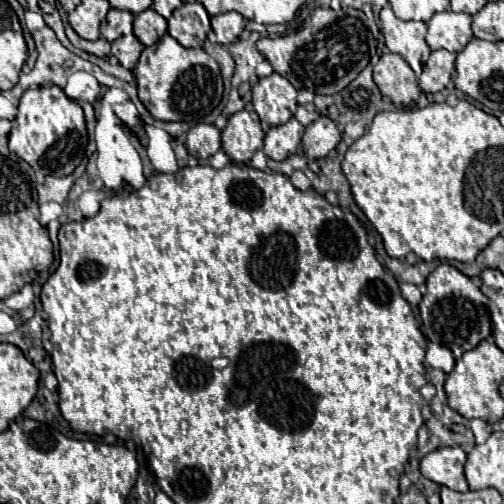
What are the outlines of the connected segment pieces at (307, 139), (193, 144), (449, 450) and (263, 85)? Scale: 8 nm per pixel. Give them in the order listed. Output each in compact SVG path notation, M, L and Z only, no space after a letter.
M321 115L311 125L305 127L303 149L309 159L321 159L327 157L329 151L333 151L339 141L341 141L339 127L329 117Z
M195 125L187 131L185 147L189 155L193 155L199 161L207 161L213 153L221 149L221 131L215 125Z
M441 447L421 459L421 473L423 477L449 489L467 491L469 485L463 475L463 465L465 451L461 447Z
M271 73L255 83L251 103L261 123L265 121L267 125L281 125L295 115L297 89L283 75Z

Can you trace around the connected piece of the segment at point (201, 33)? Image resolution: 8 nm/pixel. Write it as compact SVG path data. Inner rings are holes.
M185 3L169 19L169 35L183 47L201 47L210 30L210 16L200 3Z

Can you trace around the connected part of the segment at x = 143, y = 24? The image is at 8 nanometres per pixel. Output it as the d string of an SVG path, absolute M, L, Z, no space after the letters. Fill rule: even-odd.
M147 9L143 13L139 13L133 21L133 33L137 35L137 39L143 45L151 45L155 41L159 41L159 37L163 37L167 33L167 21L153 9Z

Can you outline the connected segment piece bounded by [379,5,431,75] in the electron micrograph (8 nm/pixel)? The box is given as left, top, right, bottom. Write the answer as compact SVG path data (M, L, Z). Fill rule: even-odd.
M389 5L381 9L379 19L381 19L381 31L385 35L385 45L393 53L399 53L419 75L423 63L429 59L429 53L431 53L429 45L425 43L427 25L423 21L397 19Z

